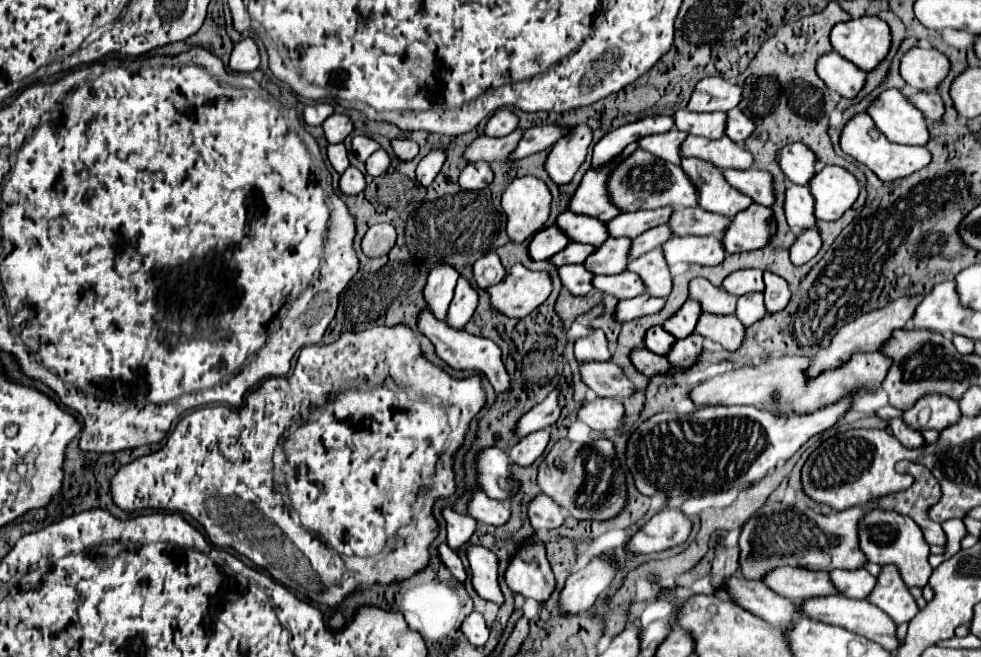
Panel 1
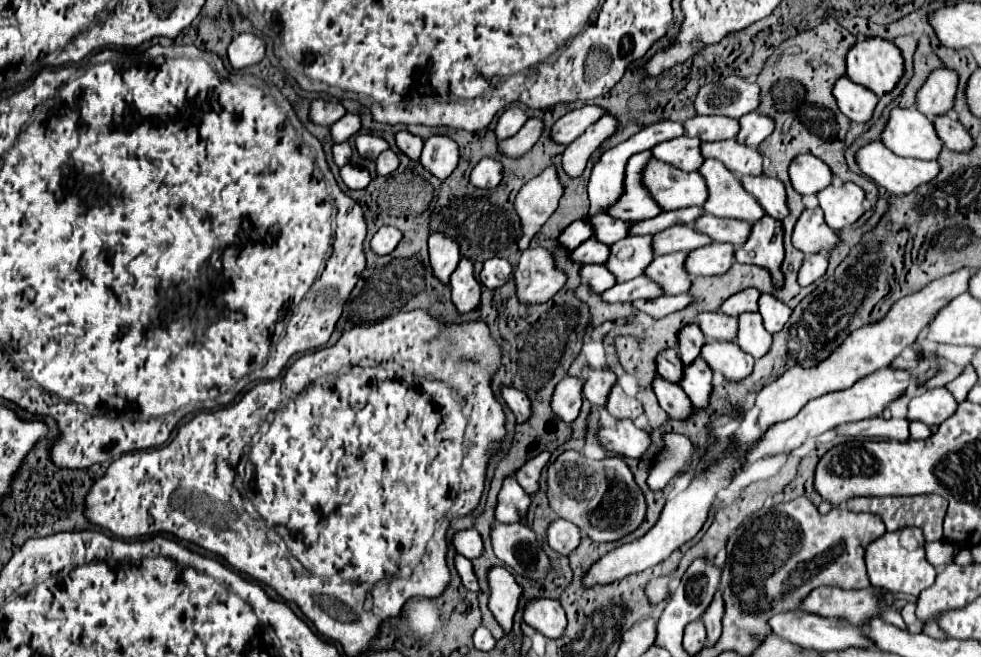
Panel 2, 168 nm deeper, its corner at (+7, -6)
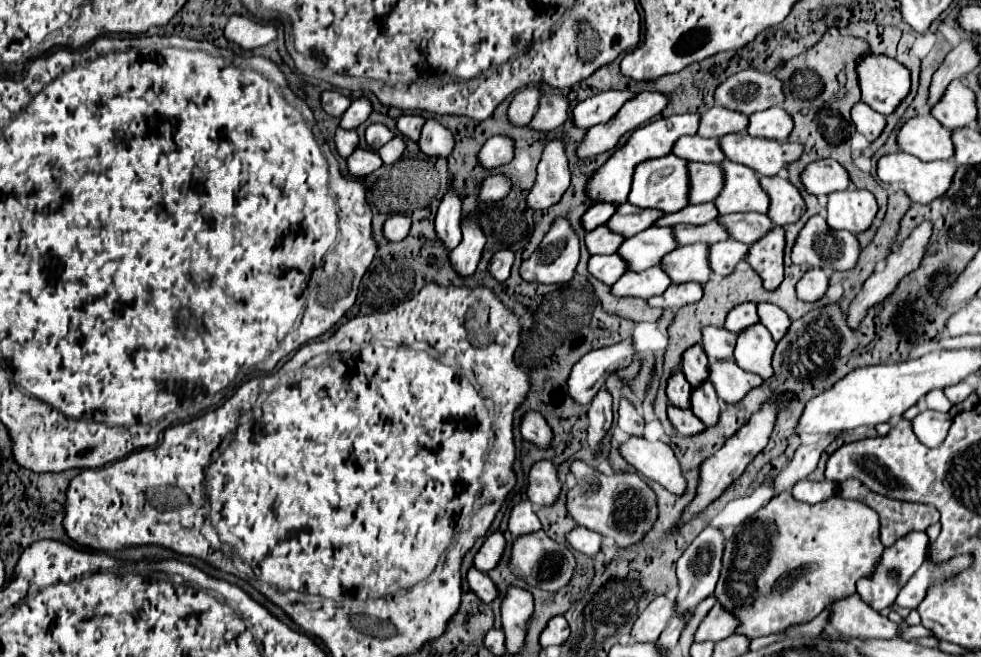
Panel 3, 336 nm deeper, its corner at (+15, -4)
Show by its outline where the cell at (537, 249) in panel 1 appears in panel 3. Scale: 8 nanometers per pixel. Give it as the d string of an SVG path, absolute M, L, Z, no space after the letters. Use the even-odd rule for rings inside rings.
M594 203L594 207L590 207L588 213L582 217L584 229L592 231L598 225L604 225L616 213L616 209L618 209L616 203Z

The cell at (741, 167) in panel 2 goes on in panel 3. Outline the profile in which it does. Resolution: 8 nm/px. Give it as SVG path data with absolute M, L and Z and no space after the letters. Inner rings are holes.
M746 131L724 135L720 145L730 161L748 165L760 175L778 175L804 153L800 143L780 143L776 139L750 137Z

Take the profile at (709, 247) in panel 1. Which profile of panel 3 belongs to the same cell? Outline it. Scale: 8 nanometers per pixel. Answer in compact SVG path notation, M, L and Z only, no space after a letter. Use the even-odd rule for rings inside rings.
M726 239L710 247L710 265L712 271L720 277L726 277L734 271L734 267L748 255L748 245L736 241L736 239Z

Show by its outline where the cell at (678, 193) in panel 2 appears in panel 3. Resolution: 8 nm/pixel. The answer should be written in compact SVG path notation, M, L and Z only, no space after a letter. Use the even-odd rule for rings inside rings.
M690 163L690 203L714 201L724 187L724 171L716 163Z

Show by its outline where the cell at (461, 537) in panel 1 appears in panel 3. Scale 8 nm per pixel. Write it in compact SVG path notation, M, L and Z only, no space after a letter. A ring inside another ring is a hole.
M490 533L482 545L482 549L478 551L478 555L474 557L474 567L488 573L494 567L498 567L502 555L506 549L506 539L502 533Z

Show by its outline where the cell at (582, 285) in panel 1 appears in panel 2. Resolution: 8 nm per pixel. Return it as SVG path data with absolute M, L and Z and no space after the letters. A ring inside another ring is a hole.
M582 265L580 267L580 277L582 277L582 281L588 283L588 287L594 293L602 293L616 283L614 275L604 265Z

